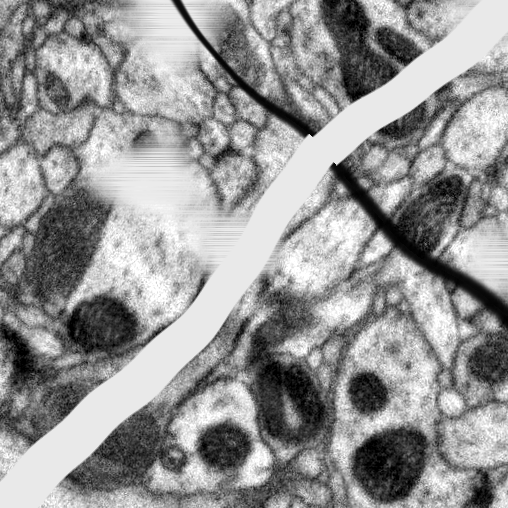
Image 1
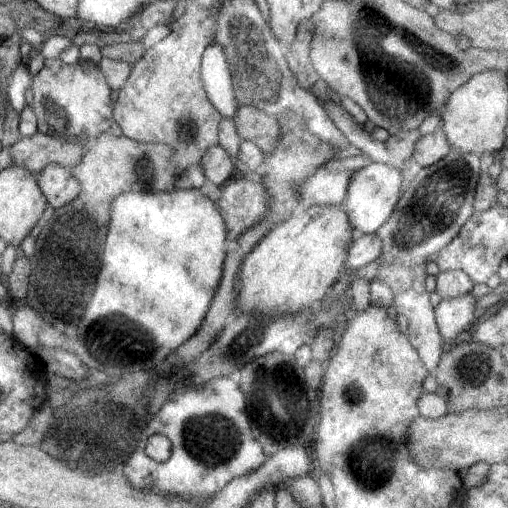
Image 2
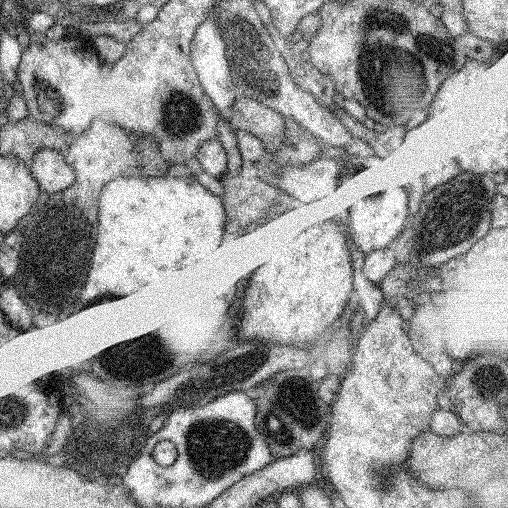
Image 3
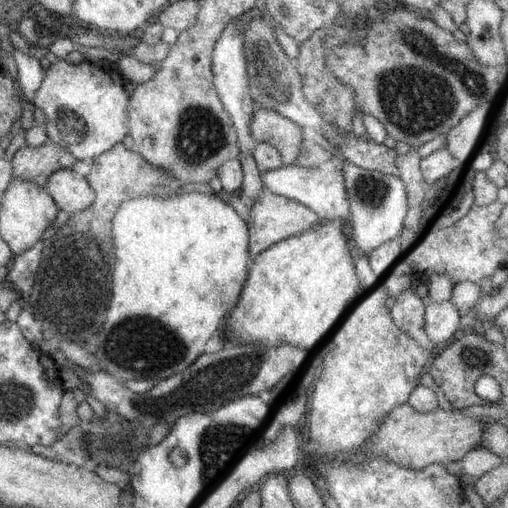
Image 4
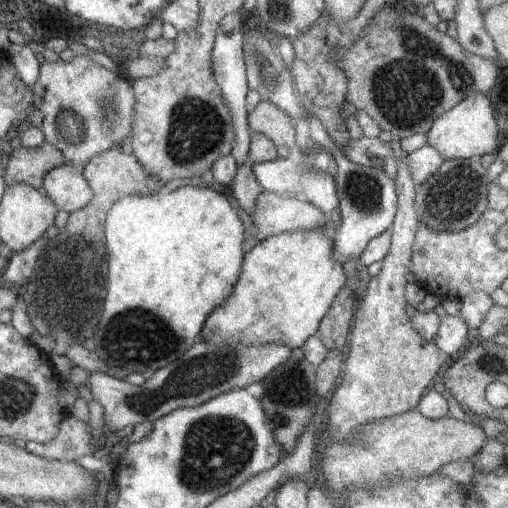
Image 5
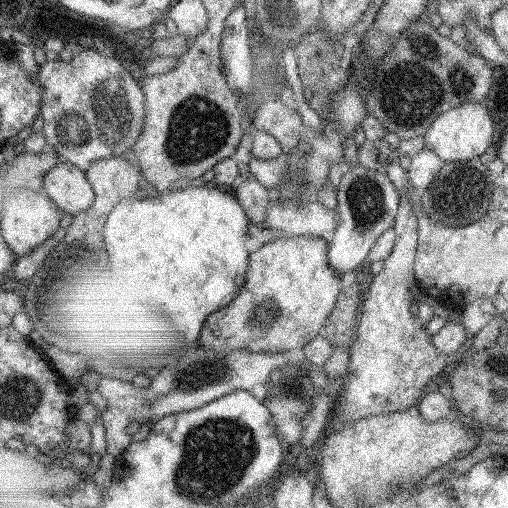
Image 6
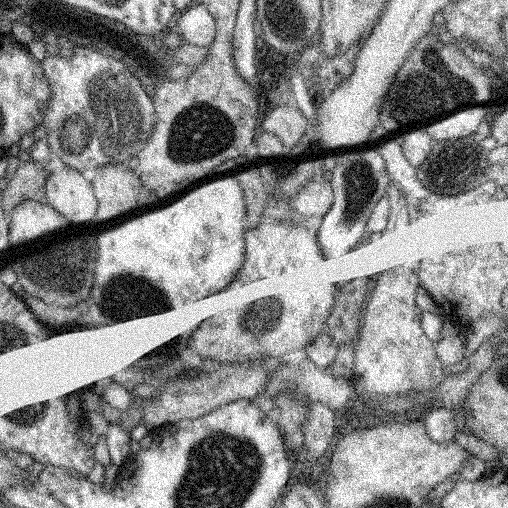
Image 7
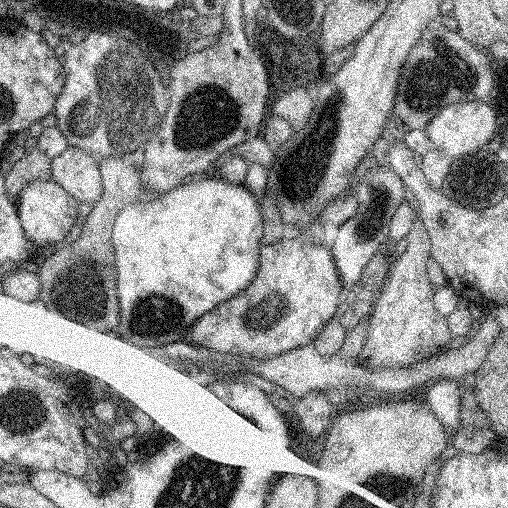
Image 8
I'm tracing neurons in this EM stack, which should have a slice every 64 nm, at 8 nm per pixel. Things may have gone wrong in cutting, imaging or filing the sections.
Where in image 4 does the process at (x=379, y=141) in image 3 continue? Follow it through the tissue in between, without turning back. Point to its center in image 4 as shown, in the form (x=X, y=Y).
(x=375, y=364)

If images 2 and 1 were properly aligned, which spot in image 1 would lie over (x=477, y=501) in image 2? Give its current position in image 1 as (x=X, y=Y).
(x=502, y=503)

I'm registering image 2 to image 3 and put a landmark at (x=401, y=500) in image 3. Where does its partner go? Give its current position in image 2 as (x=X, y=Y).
(x=391, y=484)

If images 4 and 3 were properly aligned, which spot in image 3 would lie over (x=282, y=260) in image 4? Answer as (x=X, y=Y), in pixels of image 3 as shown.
(x=281, y=268)

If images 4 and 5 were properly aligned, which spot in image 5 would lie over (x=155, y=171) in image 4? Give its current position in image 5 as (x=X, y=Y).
(x=148, y=166)

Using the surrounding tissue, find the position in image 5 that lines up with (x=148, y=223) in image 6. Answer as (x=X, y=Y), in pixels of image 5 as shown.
(x=148, y=223)

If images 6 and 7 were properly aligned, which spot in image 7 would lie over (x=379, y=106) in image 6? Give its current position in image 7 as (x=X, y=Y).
(x=381, y=111)

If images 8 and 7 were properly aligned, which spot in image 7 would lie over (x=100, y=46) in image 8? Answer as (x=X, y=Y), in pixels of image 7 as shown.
(x=91, y=62)

